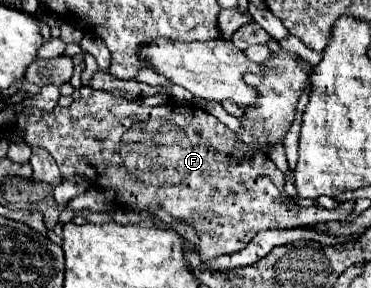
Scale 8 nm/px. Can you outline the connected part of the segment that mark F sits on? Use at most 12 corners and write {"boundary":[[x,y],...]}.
{"boundary":[[95,90],[17,124],[63,178],[191,224],[203,262],[261,230],[343,222],[287,208],[265,154],[225,124]]}

